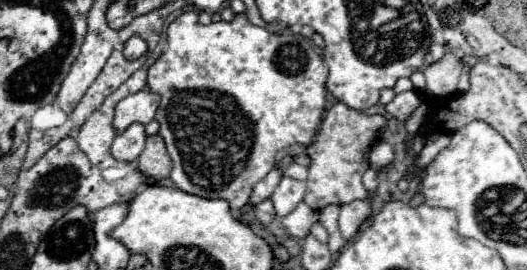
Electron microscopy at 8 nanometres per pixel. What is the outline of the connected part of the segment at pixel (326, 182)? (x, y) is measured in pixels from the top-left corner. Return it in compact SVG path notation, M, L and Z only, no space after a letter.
M335 103L329 111L325 111L315 141L305 149L311 155L311 165L307 177L307 193L303 201L311 209L319 211L331 203L345 205L355 199L369 199L369 193L363 187L361 177L369 167L369 147L381 137L385 125L387 121L383 115L365 115L361 111L349 109L343 103Z

